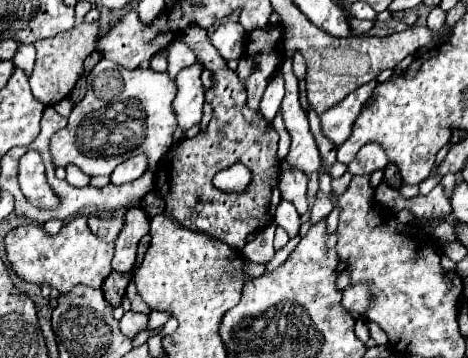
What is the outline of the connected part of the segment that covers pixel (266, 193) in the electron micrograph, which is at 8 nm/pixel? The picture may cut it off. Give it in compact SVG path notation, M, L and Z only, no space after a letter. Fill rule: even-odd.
M189 27L181 39L195 51L197 59L209 71L213 71L215 85L207 99L213 107L213 119L209 121L207 129L199 131L199 135L193 139L185 137L171 145L169 153L161 159L155 171L155 189L165 201L165 215L173 217L187 229L209 233L241 251L249 233L273 223L275 207L281 201L281 161L277 157L279 137L259 111L251 111L247 107L245 85L211 45L207 31L201 27ZM235 163L243 163L251 171L251 183L241 193L217 189L213 185L213 177Z

